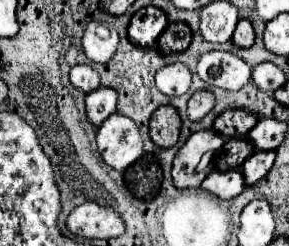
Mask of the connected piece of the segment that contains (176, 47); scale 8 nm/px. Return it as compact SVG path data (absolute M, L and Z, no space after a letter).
M169 24L163 34L157 40L157 52L159 54L173 54L173 52L183 52L191 44L191 30L187 24Z

